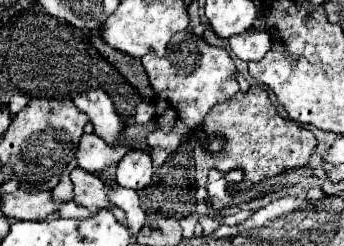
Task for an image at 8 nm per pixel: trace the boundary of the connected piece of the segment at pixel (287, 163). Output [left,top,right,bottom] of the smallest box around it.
[194,86,318,200]

